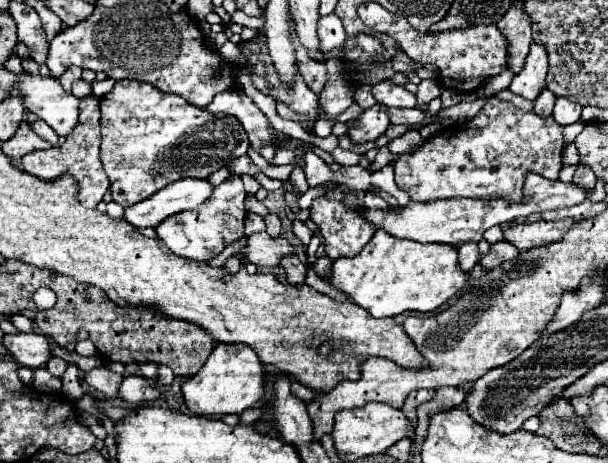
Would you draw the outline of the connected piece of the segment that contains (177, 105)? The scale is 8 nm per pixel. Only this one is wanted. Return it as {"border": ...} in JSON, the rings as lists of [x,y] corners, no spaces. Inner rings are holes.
{"border":[[[119,81],[113,89],[100,99],[101,113],[101,161],[105,165],[105,171],[109,173],[111,185],[111,197],[123,207],[131,207],[159,189],[163,189],[167,183],[173,183],[183,177],[209,177],[219,167],[227,165],[229,161],[237,159],[239,155],[245,155],[249,149],[249,139],[239,123],[237,117],[229,117],[225,113],[209,113],[207,109],[199,109],[185,101],[183,97],[175,93],[159,91],[155,85],[149,85],[145,81]],[[121,89],[129,89],[129,97],[121,101]]]}

